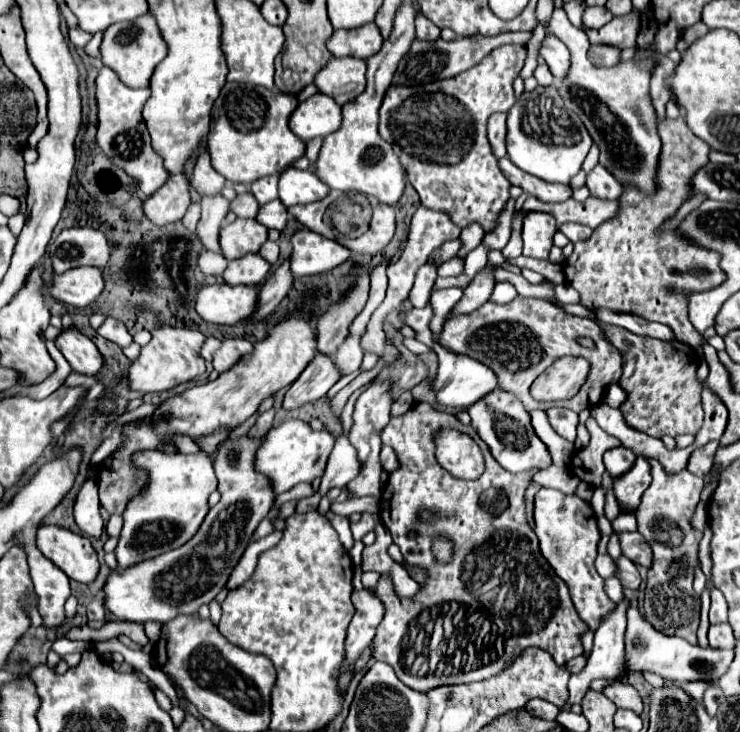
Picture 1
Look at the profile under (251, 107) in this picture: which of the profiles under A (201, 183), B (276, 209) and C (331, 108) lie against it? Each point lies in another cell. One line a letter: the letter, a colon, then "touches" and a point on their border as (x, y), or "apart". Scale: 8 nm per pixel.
A: touches (214, 168)
B: apart
C: touches (290, 127)

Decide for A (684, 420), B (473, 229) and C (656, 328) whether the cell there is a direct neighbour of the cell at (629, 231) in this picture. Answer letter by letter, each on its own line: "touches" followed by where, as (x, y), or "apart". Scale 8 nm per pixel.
A: touches (685, 343)
B: apart
C: touches (641, 317)

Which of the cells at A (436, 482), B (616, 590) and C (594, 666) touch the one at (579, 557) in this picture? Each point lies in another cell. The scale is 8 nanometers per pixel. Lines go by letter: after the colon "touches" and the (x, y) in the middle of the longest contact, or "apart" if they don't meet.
A: touches (561, 579)
B: touches (607, 594)
C: touches (605, 617)

